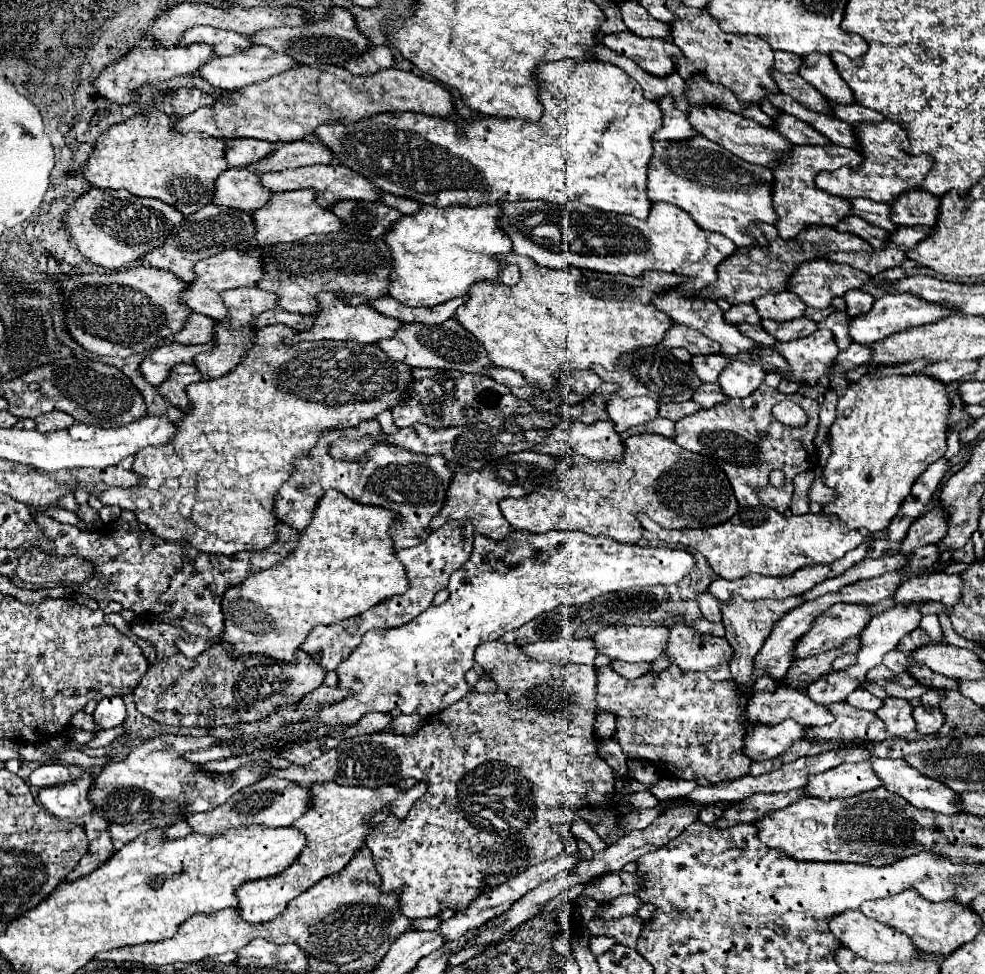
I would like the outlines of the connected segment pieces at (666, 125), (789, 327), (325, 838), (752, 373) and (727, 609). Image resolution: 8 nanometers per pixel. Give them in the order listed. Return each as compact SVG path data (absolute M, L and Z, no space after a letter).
M662 99L658 103L662 111L662 127L654 133L654 139L688 139L694 137L696 131L686 123L686 115L678 113L672 117L672 99Z
M798 317L792 321L770 321L770 319L762 319L760 321L762 329L766 333L770 333L772 337L776 337L778 341L792 341L792 339L800 339L810 335L816 329L816 323L806 319L806 317Z
M326 781L326 783L310 785L308 791L310 791L310 807L300 819L292 823L294 829L306 835L306 847L302 849L302 853L284 871L258 881L250 881L250 883L246 881L236 891L240 917L248 923L264 923L278 917L294 897L310 889L314 883L318 883L318 879L324 879L334 871L342 871L342 867L346 867L346 863L354 857L354 851L358 851L358 847L362 847L366 841L366 835L370 833L368 819L382 807L389 807L389 814L394 814L396 817L406 817L406 813L416 803L416 799L424 795L426 785L416 783L410 791L402 793L393 785L378 788L360 787L360 785L348 787L348 785L338 785L334 781Z
M730 361L720 377L718 385L726 397L748 397L756 387L762 385L766 371L758 365L748 365L742 361Z
M732 595L726 601L718 599L718 603L722 607L722 623L710 623L710 621L702 619L702 621L694 621L690 627L698 629L702 633L710 633L710 635L724 635L726 633L726 639L734 649L734 655L730 659L732 679L738 679L738 683L742 683L742 687L746 687L746 683L750 683L750 663L752 663L754 655L760 651L762 643L766 641L766 635L770 635L770 627L774 627L778 617L782 617L786 611L802 605L802 601L798 597L790 597L790 599L782 599L782 601L778 601L778 599L746 601L740 595Z

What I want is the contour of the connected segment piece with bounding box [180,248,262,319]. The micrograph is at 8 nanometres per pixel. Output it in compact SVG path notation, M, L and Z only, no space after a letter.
M224 249L208 259L202 259L194 265L194 275L196 279L186 285L186 289L180 293L182 303L196 313L202 313L212 319L224 319L226 317L226 307L222 299L218 299L220 291L224 289L234 289L234 287L246 287L254 285L262 277L262 255L257 250L239 251L237 249Z

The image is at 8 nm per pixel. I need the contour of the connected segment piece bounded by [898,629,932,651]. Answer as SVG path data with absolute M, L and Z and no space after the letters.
M914 629L912 633L902 637L898 647L906 647L906 651L910 651L910 647L920 647L922 643L932 643L932 641L930 641L930 637L922 629Z

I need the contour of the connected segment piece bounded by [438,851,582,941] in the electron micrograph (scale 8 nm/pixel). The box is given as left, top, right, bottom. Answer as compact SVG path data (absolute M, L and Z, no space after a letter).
M578 851L576 855L568 856L569 854L561 853L556 857L556 859L547 860L546 863L537 864L526 869L526 871L522 871L522 873L518 873L514 879L510 879L510 881L502 883L502 885L500 885L500 887L496 887L494 891L482 893L478 899L474 899L474 903L470 903L470 907L462 909L462 911L456 911L452 919L442 921L442 923L438 925L438 933L444 937L444 941L454 941L454 939L460 939L466 931L480 927L482 923L486 923L486 921L494 919L494 917L496 917L496 915L500 915L502 911L508 911L508 909L512 907L512 903L514 903L516 899L520 899L524 893L528 893L532 887L537 887L542 883L542 881L548 881L560 872L569 871L568 869L572 869L572 867L582 859L580 851Z

